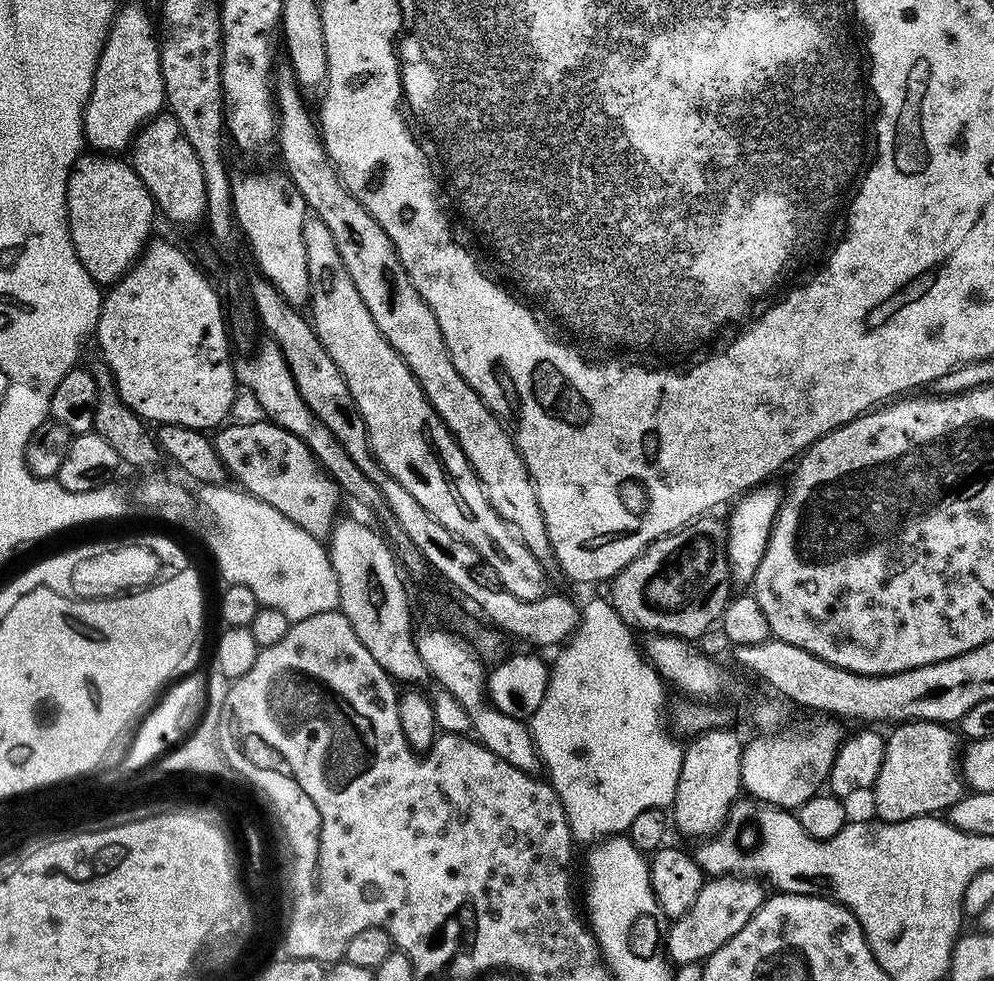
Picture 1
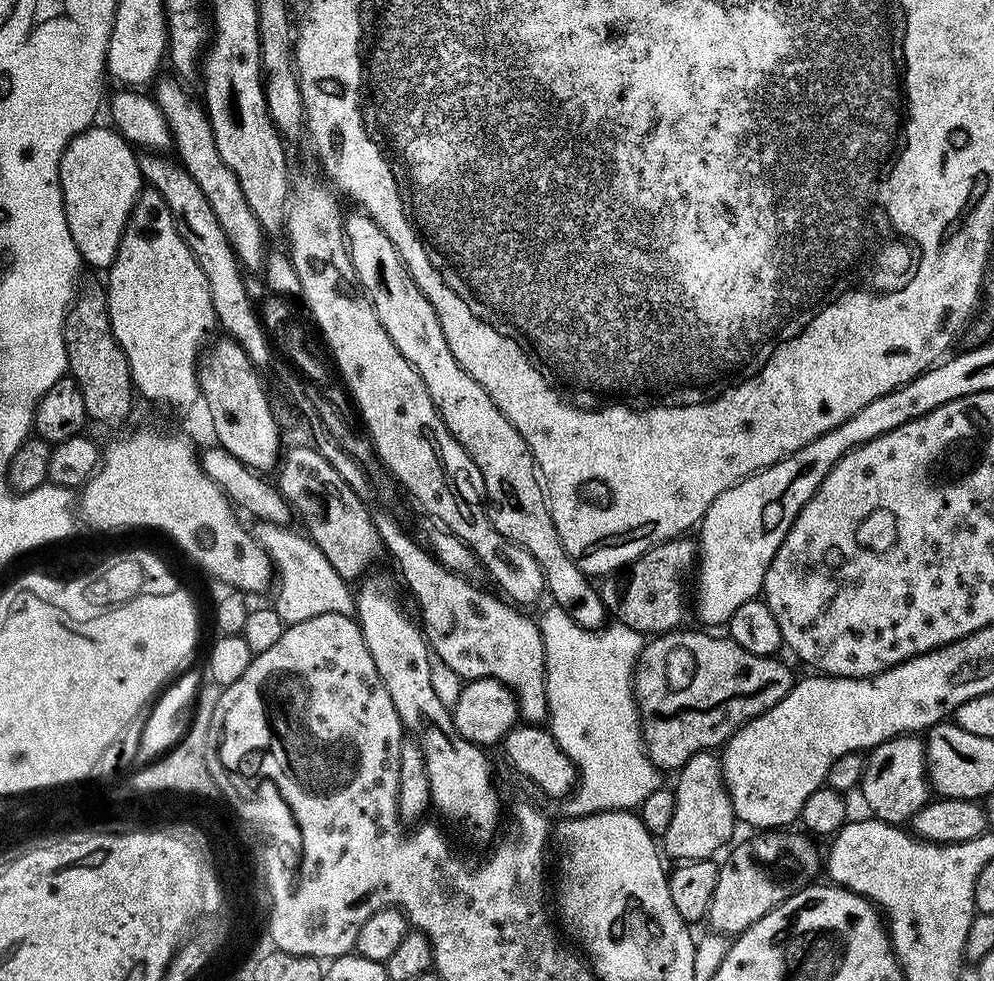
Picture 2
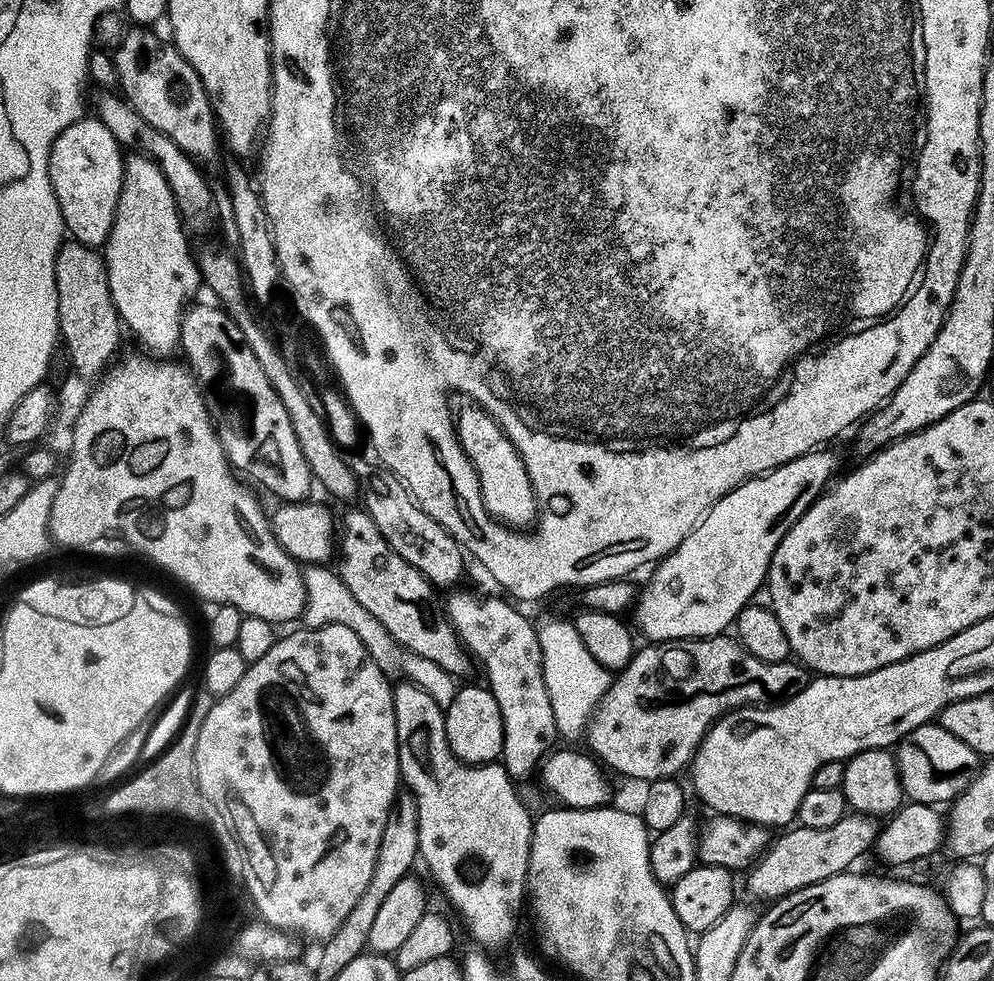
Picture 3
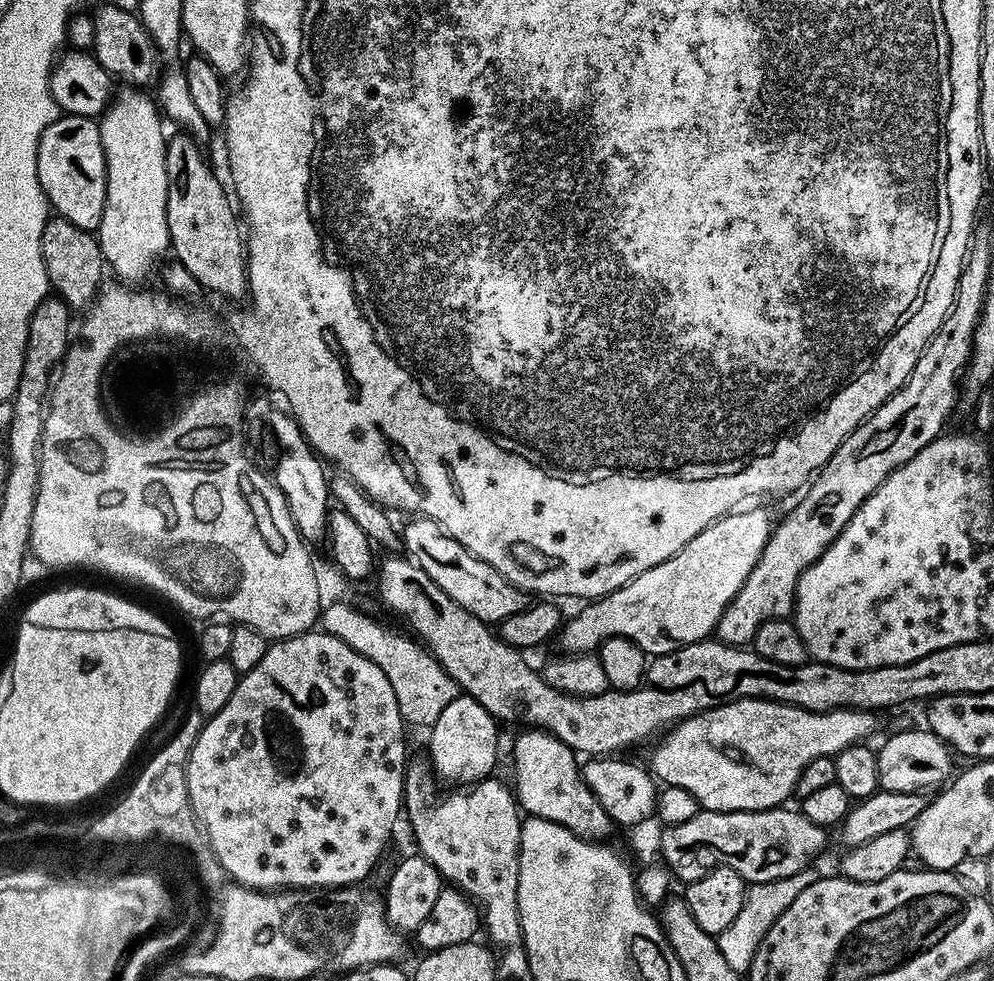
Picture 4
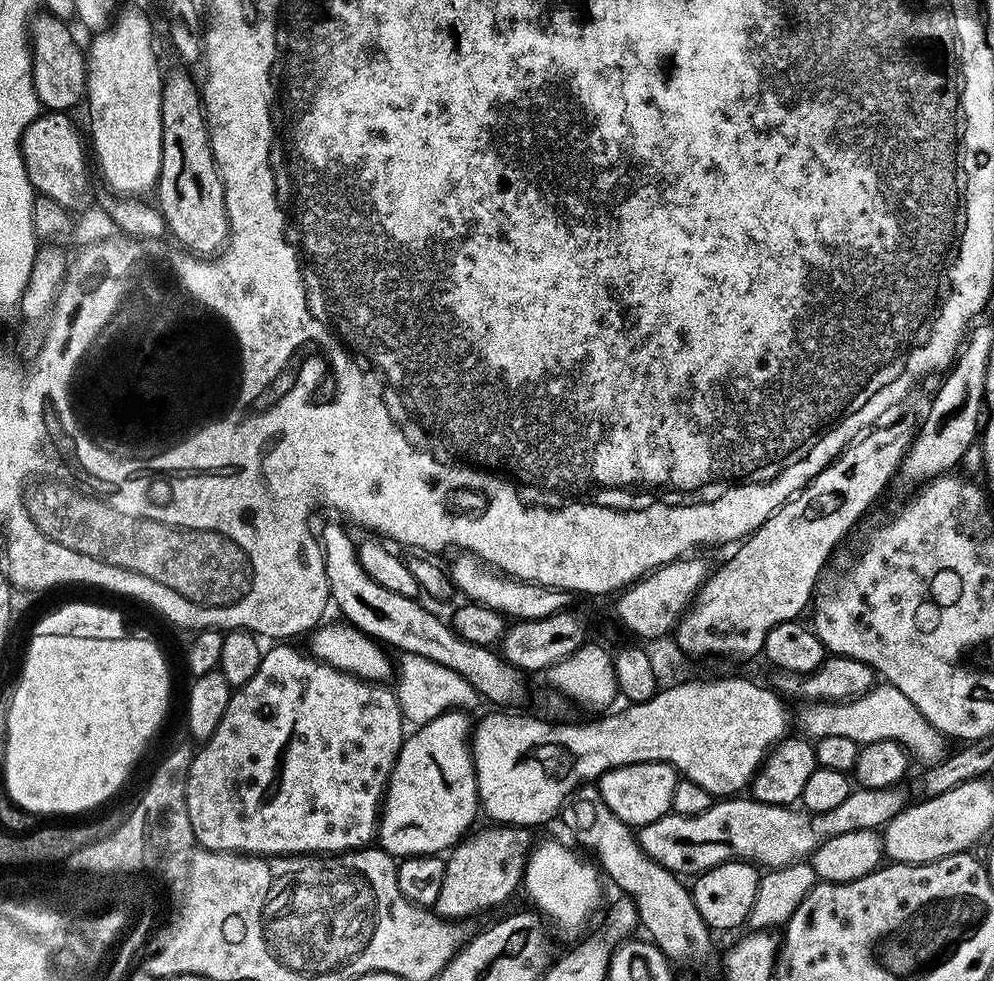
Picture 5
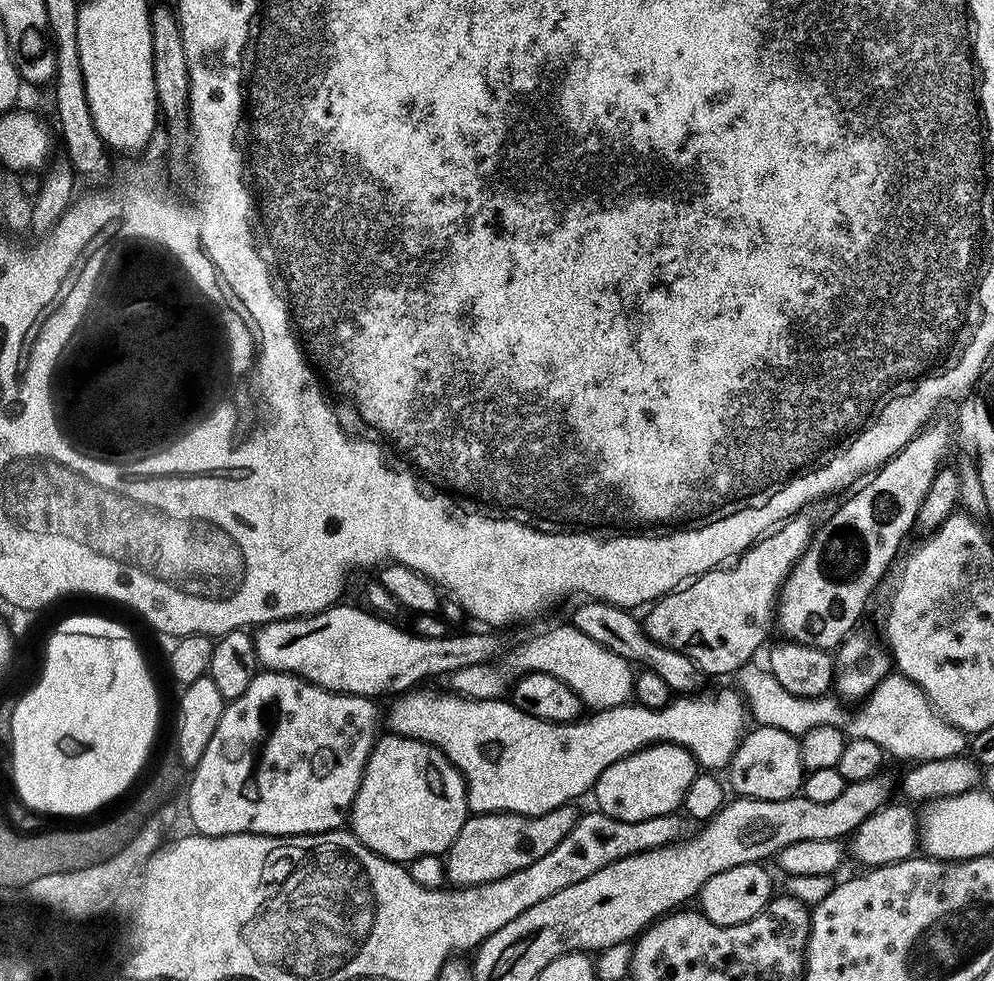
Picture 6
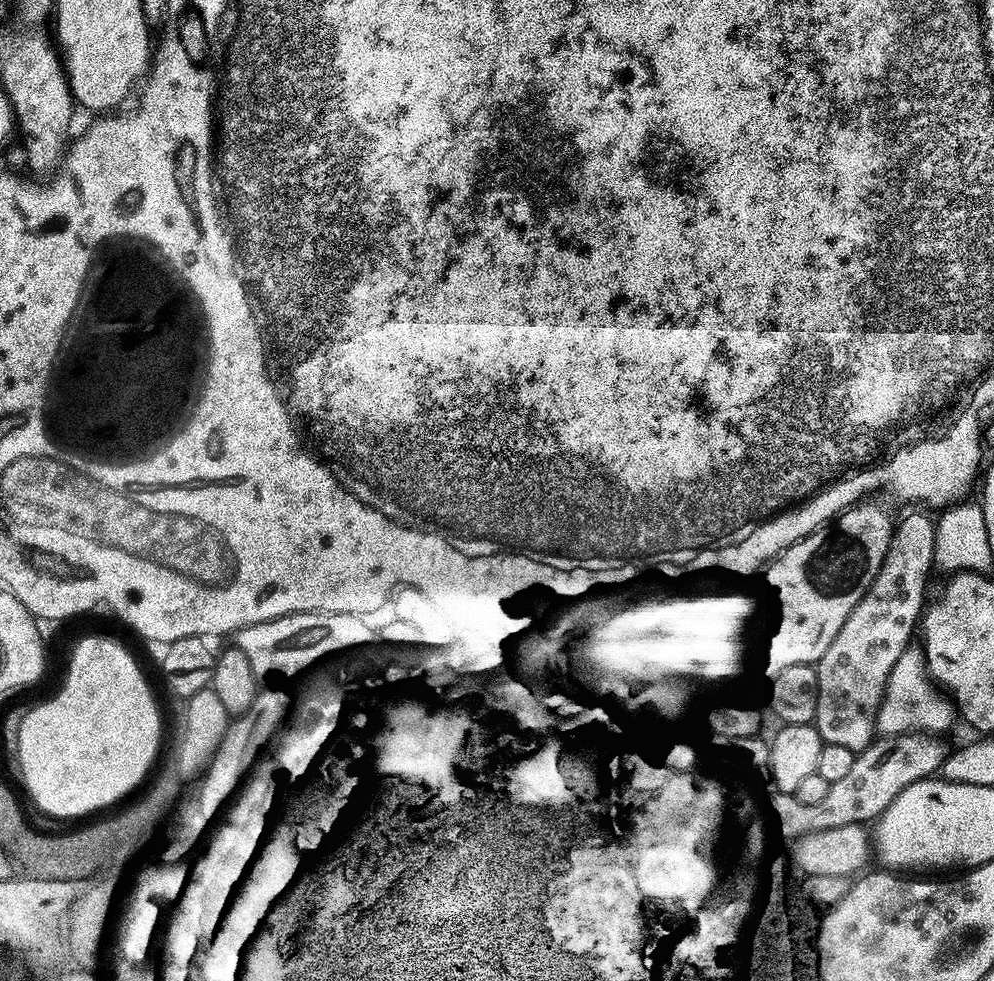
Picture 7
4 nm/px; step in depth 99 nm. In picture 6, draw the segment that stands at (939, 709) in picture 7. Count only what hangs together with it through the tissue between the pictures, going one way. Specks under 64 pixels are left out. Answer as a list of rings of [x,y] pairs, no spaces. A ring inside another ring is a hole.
[[[899,674],[885,676],[883,682],[857,708],[860,709],[853,714],[852,721],[846,727],[847,735],[853,740],[866,738],[870,742],[878,742],[889,757],[897,756],[907,762],[944,759],[961,755],[969,747],[969,737],[949,720],[941,718],[914,681]]]

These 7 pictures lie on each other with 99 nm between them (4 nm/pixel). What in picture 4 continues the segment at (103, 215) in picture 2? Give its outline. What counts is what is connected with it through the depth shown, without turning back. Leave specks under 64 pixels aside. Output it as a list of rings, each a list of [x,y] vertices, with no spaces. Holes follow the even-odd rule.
[[[62,114],[46,130],[38,142],[38,182],[48,196],[51,211],[57,217],[69,220],[74,226],[87,230],[99,229],[102,210],[106,202],[106,180],[108,178],[104,147],[100,137],[99,123],[91,116]]]

